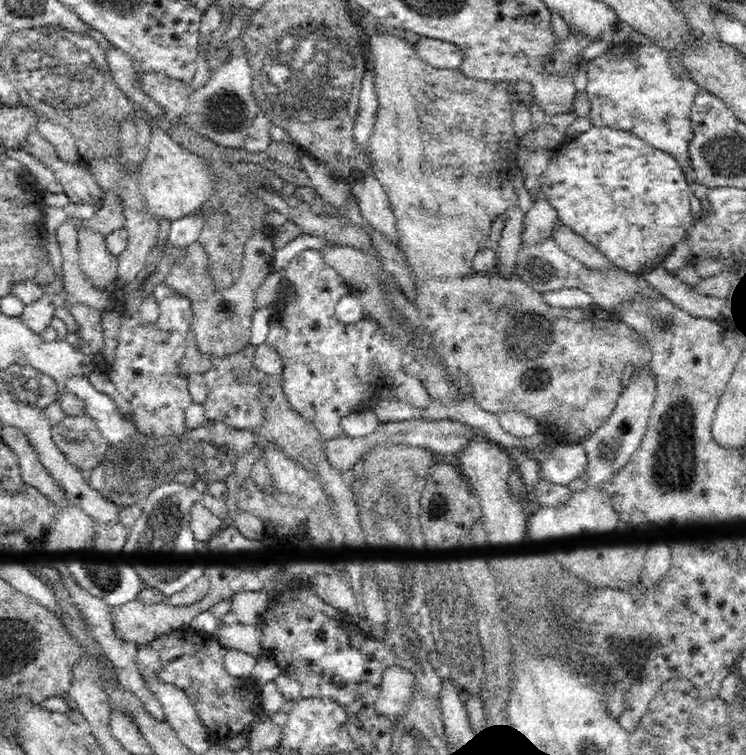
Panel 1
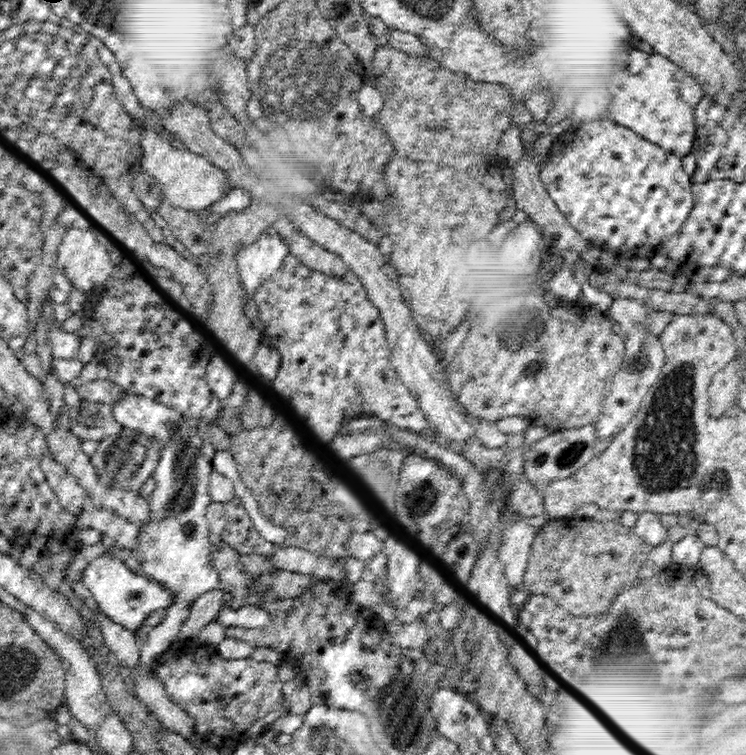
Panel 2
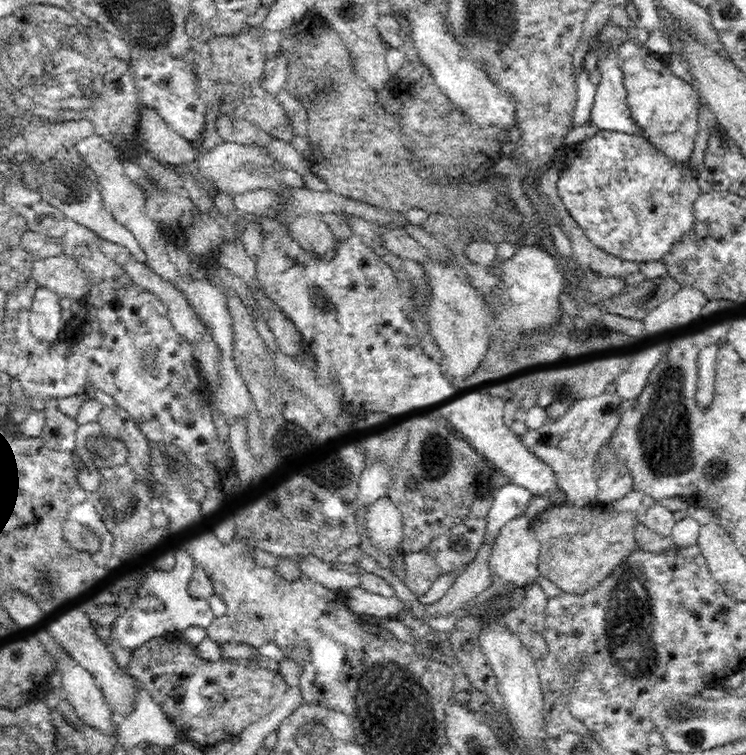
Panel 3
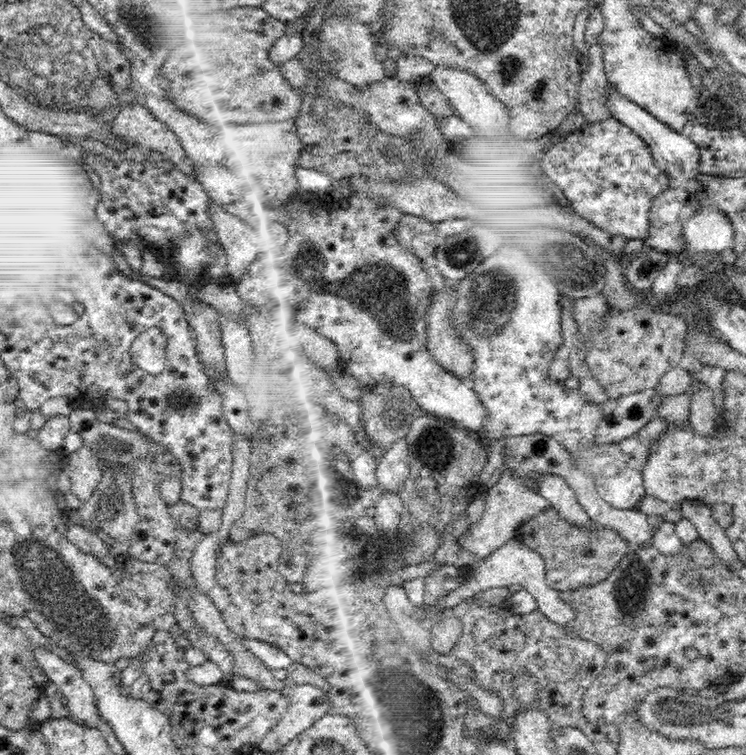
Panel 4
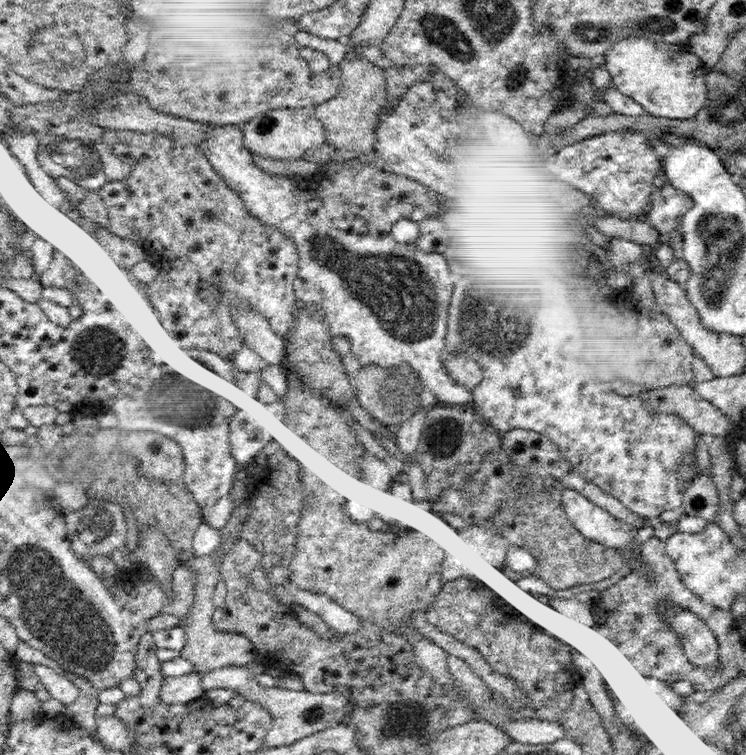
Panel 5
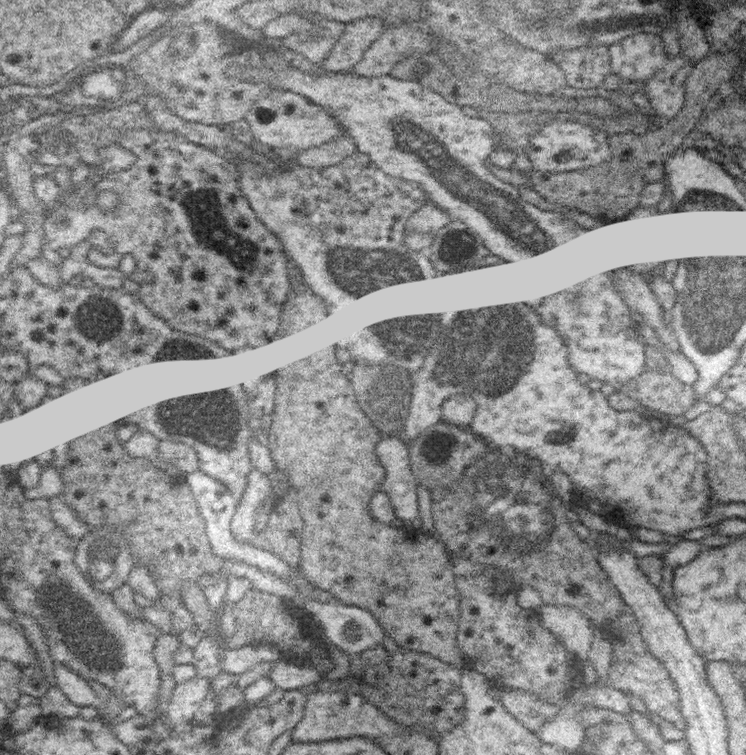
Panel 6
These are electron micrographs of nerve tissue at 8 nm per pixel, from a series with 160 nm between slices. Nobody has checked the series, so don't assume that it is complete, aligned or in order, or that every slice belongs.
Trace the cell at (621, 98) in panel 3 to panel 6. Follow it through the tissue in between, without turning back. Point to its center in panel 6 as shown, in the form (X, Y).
(721, 289)

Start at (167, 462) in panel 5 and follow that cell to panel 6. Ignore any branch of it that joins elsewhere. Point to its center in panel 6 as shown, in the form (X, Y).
(186, 460)

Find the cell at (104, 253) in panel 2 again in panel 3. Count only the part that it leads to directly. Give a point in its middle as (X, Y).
(64, 275)

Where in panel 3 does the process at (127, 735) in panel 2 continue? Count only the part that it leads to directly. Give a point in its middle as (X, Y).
(88, 701)

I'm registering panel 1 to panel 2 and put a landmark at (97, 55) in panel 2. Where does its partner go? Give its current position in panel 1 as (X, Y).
(107, 48)

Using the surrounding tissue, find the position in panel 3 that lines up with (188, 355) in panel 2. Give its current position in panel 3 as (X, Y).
(182, 382)

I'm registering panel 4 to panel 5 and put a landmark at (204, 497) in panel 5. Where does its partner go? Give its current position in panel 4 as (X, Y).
(212, 496)

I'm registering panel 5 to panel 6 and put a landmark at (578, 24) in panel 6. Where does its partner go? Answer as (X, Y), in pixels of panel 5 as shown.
(585, 29)

